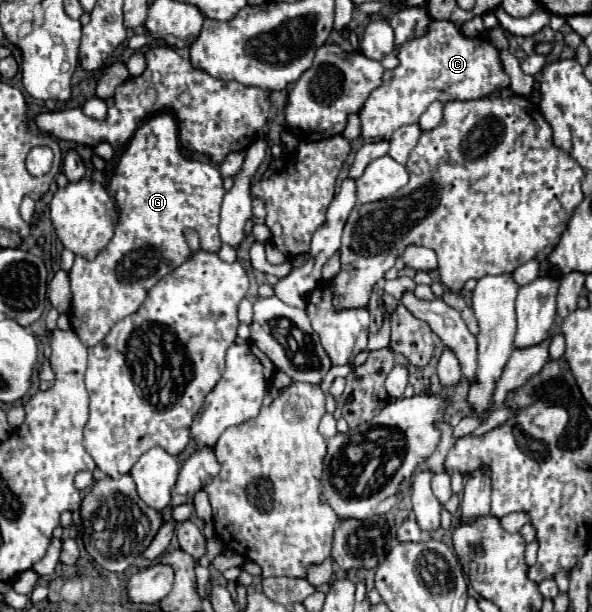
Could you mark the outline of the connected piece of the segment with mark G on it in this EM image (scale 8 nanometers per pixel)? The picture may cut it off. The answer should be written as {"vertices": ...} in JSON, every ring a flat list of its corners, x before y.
{"vertices":[[159,111,157,115,149,117,133,135,129,147,119,159,119,165,109,181,109,193,117,201,119,207,119,223,115,227,115,235,109,241,109,245,93,259,75,257,75,263,69,271,71,279,71,313,69,321,77,337,85,347,93,347,105,339,105,335,111,331,111,327,135,313,139,305,145,301,147,291,163,277,167,275,175,265,181,265,189,255,191,249,185,241,183,231,195,229,201,241,201,249,205,251,219,251,221,239,219,239,219,209,225,195,223,189,223,177,219,173,219,167,211,161,191,161,185,159,179,153,179,139,177,139,177,123,169,111]]}

